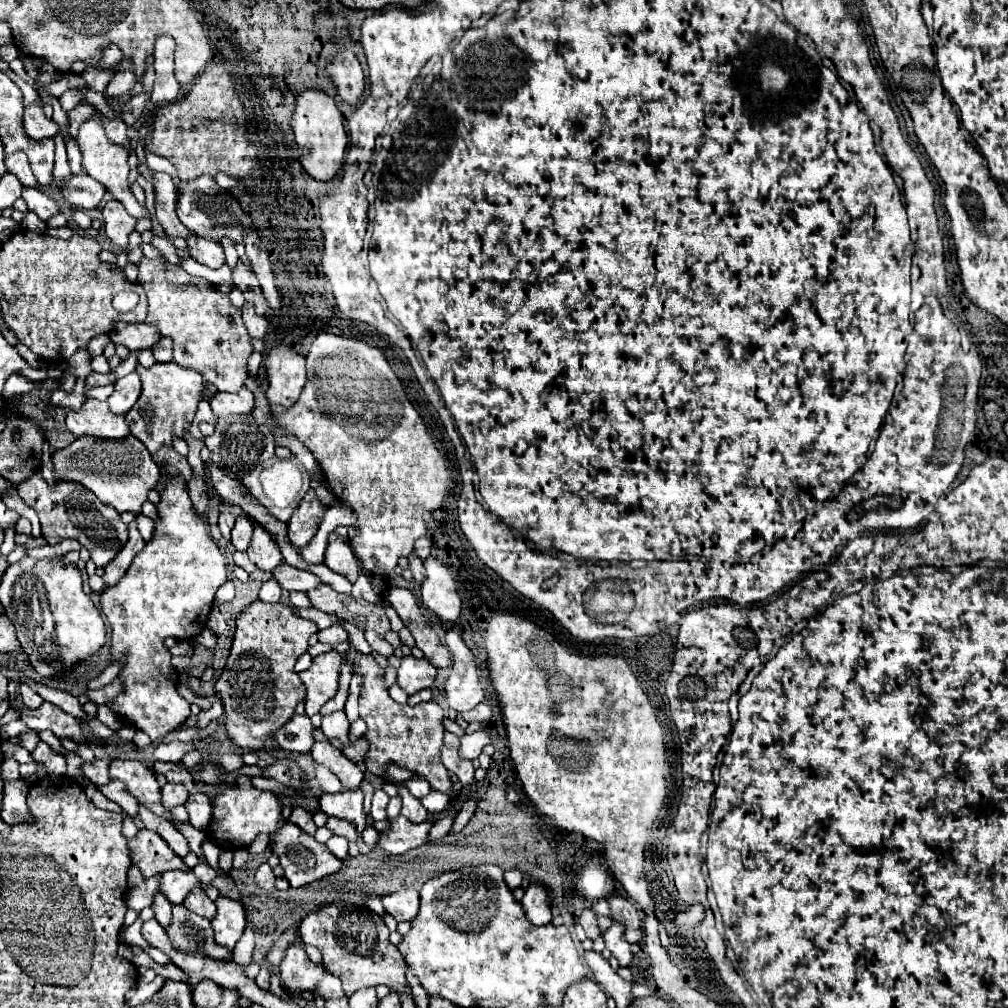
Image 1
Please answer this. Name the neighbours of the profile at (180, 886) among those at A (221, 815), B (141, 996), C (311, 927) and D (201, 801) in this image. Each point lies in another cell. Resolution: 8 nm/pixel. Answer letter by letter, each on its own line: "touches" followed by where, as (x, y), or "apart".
A: apart
B: apart
C: apart
D: apart

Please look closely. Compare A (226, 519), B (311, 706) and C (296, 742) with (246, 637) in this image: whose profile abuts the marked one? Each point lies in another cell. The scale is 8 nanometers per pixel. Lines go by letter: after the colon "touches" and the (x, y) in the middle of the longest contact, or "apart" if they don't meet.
A: apart
B: touches (304, 686)
C: touches (278, 729)

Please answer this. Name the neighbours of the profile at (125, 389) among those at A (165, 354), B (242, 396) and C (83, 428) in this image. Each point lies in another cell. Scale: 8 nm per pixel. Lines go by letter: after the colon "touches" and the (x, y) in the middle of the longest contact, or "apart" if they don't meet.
A: apart
B: apart
C: touches (112, 411)

